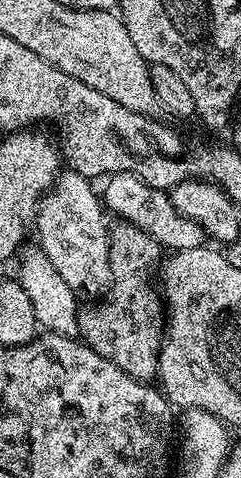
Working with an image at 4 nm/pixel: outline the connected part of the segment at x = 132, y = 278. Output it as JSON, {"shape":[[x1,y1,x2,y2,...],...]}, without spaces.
{"shape":[[118,221,116,225,117,227,112,227,109,239,109,263,113,273,113,285,110,286,108,294,104,295,102,302,105,303,102,306,85,304,89,306,82,305,78,309,80,337,85,345,99,352,99,356,111,360,111,364,123,368,123,372,127,372,132,378,149,380,157,373,157,357,161,351,163,337,163,298,154,282,155,271,163,262,163,247,154,238,147,236,147,232,135,228,130,222]]}

